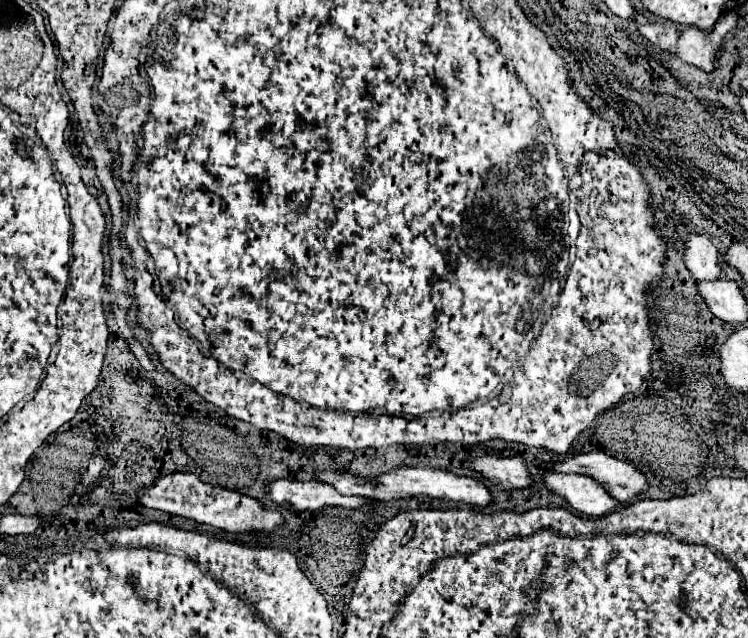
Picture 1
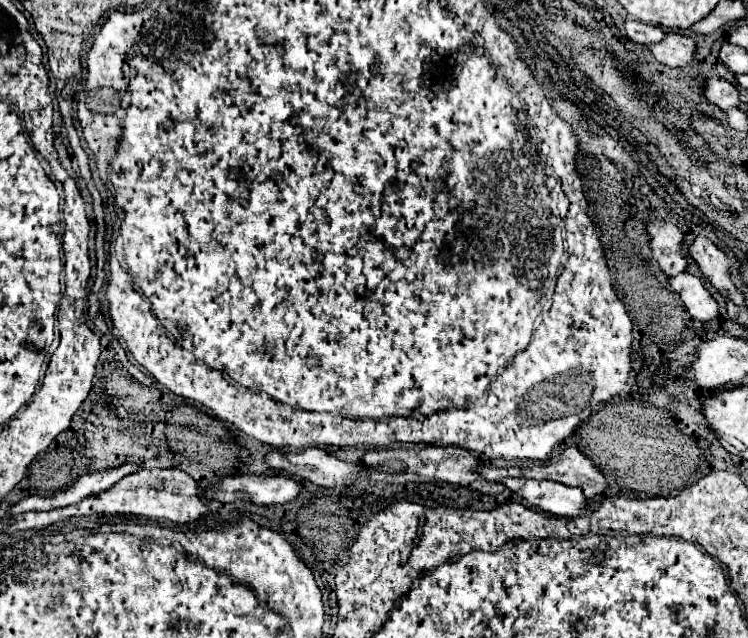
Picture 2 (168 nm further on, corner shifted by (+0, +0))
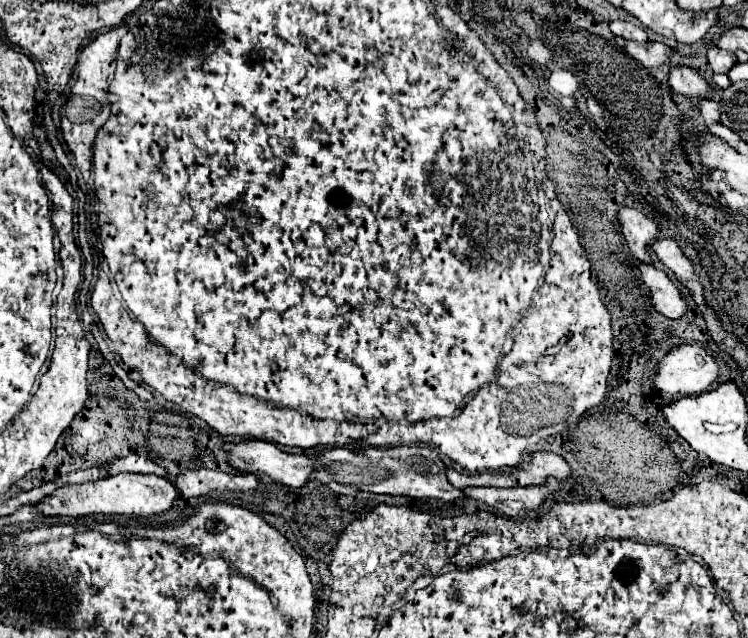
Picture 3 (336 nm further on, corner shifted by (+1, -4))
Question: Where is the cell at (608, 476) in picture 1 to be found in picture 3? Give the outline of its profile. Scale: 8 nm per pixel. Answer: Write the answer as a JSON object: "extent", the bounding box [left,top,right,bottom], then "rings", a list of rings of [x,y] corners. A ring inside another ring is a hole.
{"extent":[446,452,570,488],"rings":[[[534,452],[526,464],[502,468],[496,472],[482,472],[482,474],[460,474],[452,468],[446,470],[448,482],[456,488],[466,486],[532,486],[542,484],[546,476],[554,476],[564,480],[570,476],[570,466],[562,456],[552,452]]]}

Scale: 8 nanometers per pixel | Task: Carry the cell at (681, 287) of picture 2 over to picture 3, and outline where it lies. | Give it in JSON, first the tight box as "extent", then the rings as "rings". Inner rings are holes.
{"extent":[638,264,688,318],"rings":[[[638,264],[640,270],[640,280],[648,286],[650,290],[650,300],[652,300],[652,308],[670,318],[682,318],[688,312],[688,304],[684,302],[680,290],[672,284],[672,280],[662,272],[656,270],[652,264]]]}

